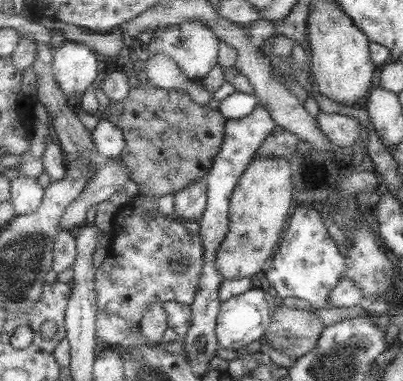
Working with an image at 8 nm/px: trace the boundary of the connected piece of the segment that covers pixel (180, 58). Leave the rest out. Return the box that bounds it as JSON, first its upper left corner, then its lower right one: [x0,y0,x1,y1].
[148,22,220,82]

